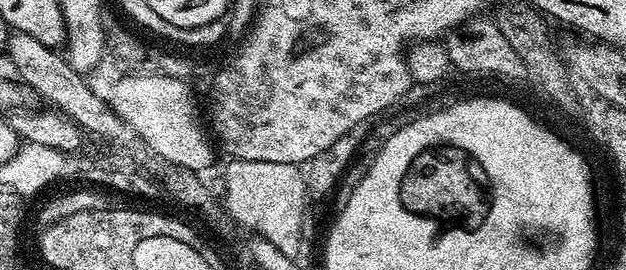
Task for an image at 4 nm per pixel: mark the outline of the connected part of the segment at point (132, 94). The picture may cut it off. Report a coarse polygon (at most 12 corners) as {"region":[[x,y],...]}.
{"region":[[121,75],[107,93],[146,150],[170,166],[213,161],[180,77]]}

